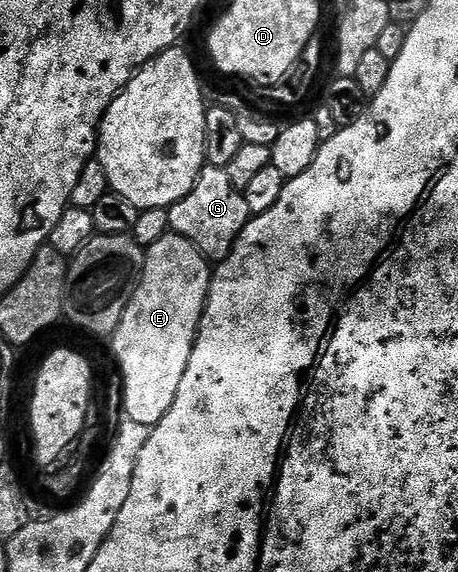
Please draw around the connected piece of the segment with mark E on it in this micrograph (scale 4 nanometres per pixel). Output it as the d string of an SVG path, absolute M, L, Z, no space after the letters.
M168 234L162 236L157 242L153 242L151 248L146 249L143 258L143 277L139 279L137 286L137 298L135 304L129 305L127 312L127 320L121 321L119 327L118 342L119 342L119 361L121 366L127 368L127 408L129 414L126 419L133 422L141 422L146 428L154 428L156 424L161 422L161 418L165 418L165 414L169 414L169 410L173 406L173 402L177 398L177 390L181 386L181 378L185 378L185 366L189 366L189 358L191 351L195 345L195 335L199 332L199 323L203 317L203 307L207 304L207 295L211 289L212 269L209 267L209 261L195 245L190 244L184 236Z

